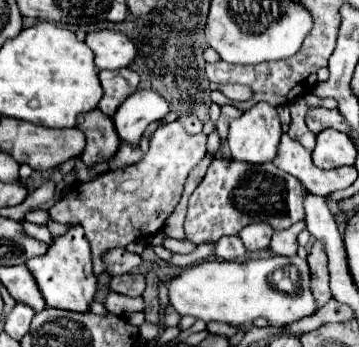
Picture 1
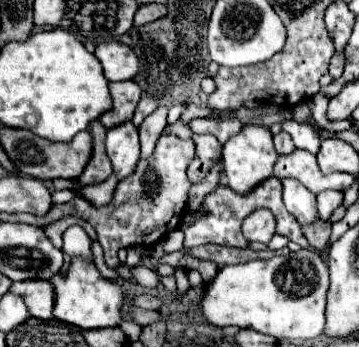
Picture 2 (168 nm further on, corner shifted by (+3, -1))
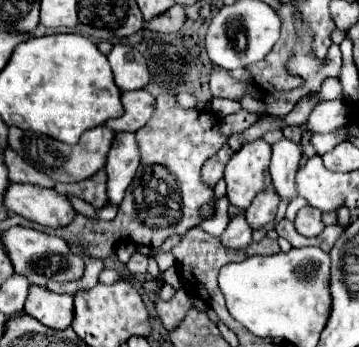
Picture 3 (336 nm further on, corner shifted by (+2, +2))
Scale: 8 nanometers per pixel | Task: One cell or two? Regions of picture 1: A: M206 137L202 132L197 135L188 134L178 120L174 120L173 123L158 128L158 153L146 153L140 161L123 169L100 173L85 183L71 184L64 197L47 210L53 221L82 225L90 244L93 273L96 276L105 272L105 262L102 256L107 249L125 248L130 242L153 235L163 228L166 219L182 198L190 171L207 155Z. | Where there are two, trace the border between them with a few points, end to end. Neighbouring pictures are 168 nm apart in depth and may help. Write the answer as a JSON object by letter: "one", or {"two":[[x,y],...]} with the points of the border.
{"A":"one"}

